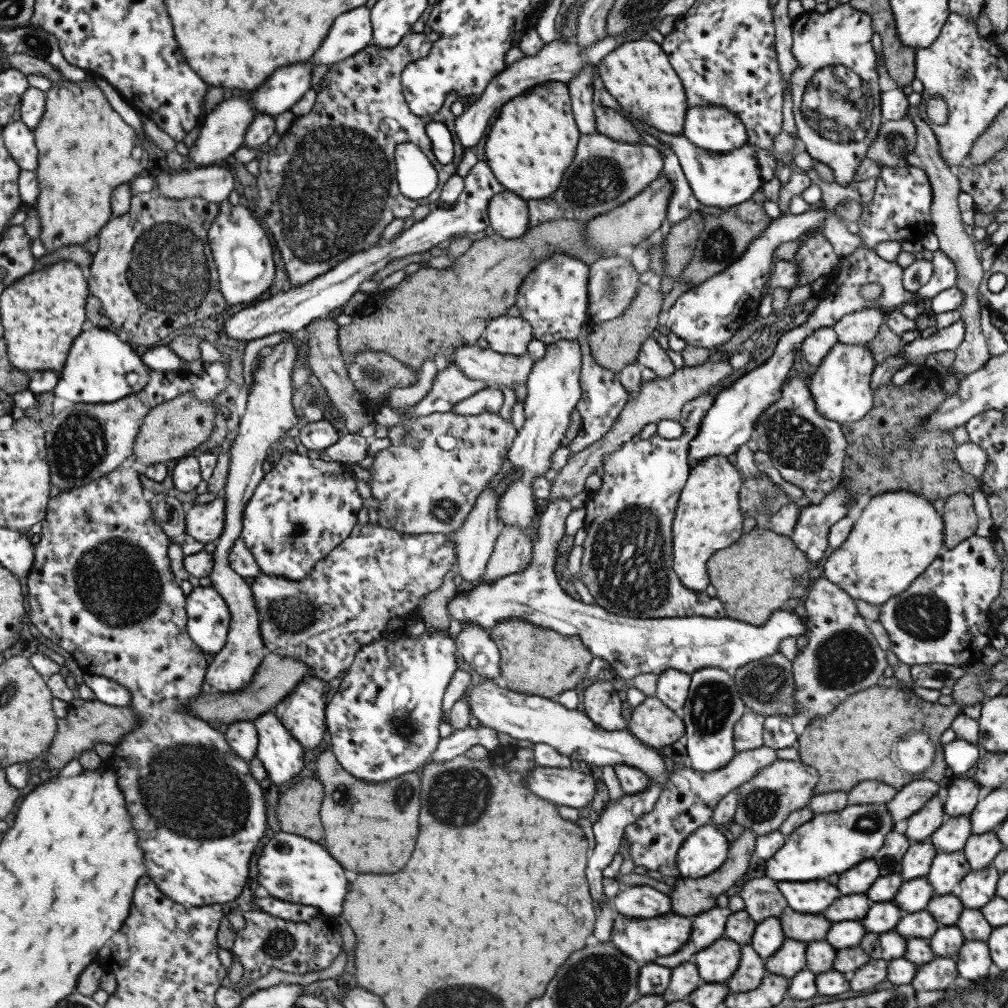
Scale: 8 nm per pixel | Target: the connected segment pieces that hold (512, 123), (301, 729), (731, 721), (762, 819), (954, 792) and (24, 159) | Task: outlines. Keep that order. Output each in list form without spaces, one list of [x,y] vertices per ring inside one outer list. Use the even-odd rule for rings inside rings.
[[[544,81],[525,90],[521,95],[515,96],[508,104],[504,104],[500,108],[498,118],[494,120],[494,124],[490,126],[490,132],[486,136],[488,148],[484,146],[484,154],[488,150],[488,162],[490,162],[488,166],[492,168],[498,182],[506,186],[506,190],[530,201],[531,199],[544,199],[558,188],[558,184],[564,176],[564,170],[570,166],[574,152],[576,152],[576,144],[580,140],[578,138],[580,136],[579,128],[570,103],[571,96],[566,82]]]
[[[315,674],[306,676],[289,695],[286,695],[276,706],[276,714],[282,724],[292,733],[292,736],[302,744],[303,749],[314,750],[324,744],[322,736],[327,730],[325,708],[330,698],[328,682],[321,680]]]
[[[712,667],[695,670],[691,675],[686,703],[680,710],[680,717],[685,724],[683,742],[694,770],[718,771],[734,759],[737,752],[733,746],[733,728],[747,710],[732,672]]]
[[[774,760],[736,789],[739,806],[736,807],[732,821],[755,832],[758,837],[779,830],[779,826],[791,812],[808,806],[808,800],[814,796],[816,784],[818,772],[814,768],[800,761]]]
[[[972,774],[955,777],[945,790],[946,816],[969,816],[983,793],[983,788],[972,778]]]
[[[18,120],[3,126],[3,142],[12,160],[21,170],[36,171],[38,169],[38,150],[34,134]]]

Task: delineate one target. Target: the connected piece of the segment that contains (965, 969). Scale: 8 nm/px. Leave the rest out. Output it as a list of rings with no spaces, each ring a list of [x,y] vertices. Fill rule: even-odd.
[[[965,940],[958,956],[956,961],[960,976],[976,981],[989,975],[993,960],[984,941]]]

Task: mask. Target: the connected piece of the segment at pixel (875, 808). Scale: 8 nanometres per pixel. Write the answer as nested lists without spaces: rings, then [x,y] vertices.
[[[887,802],[848,805],[838,812],[816,813],[787,836],[782,848],[766,861],[764,874],[776,882],[822,880],[834,873],[840,876],[863,860],[872,859],[882,848],[888,832],[894,831],[895,823]]]

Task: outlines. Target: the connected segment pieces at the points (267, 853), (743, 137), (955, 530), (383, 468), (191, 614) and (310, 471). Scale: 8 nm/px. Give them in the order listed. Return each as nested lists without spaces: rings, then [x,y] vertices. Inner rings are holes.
[[[280,831],[268,840],[258,854],[258,884],[273,896],[284,902],[319,907],[327,915],[336,916],[342,912],[342,900],[348,892],[348,880],[344,868],[328,856],[326,848],[303,836]]]
[[[694,106],[686,111],[682,135],[692,145],[716,153],[728,153],[748,142],[744,123],[726,107]]]
[[[959,492],[945,500],[943,521],[945,526],[945,548],[960,544],[976,535],[978,516],[974,511],[972,496]]]
[[[449,411],[408,418],[399,425],[392,425],[387,437],[392,444],[378,451],[369,467],[372,476],[370,492],[378,500],[379,524],[383,527],[392,526],[392,529],[409,535],[446,535],[461,527],[474,508],[477,496],[486,485],[490,485],[502,466],[506,466],[507,452],[517,437],[517,430],[511,422],[504,421],[497,413],[460,416]],[[406,432],[410,432],[410,435],[403,439]]]
[[[198,585],[186,597],[187,632],[205,655],[222,651],[230,630],[230,610],[213,586]]]
[[[285,451],[282,454],[282,458],[262,477],[252,498],[249,498],[248,504],[244,507],[244,521],[240,538],[245,542],[246,548],[254,555],[261,572],[290,580],[302,580],[311,574],[314,565],[316,565],[319,560],[322,560],[331,550],[334,550],[343,540],[346,540],[348,536],[351,535],[352,529],[357,523],[357,514],[360,509],[364,509],[362,498],[356,490],[356,481],[354,480],[353,471],[349,466],[340,461],[326,462],[322,459],[310,459],[308,455],[301,455],[297,453],[297,451]]]

